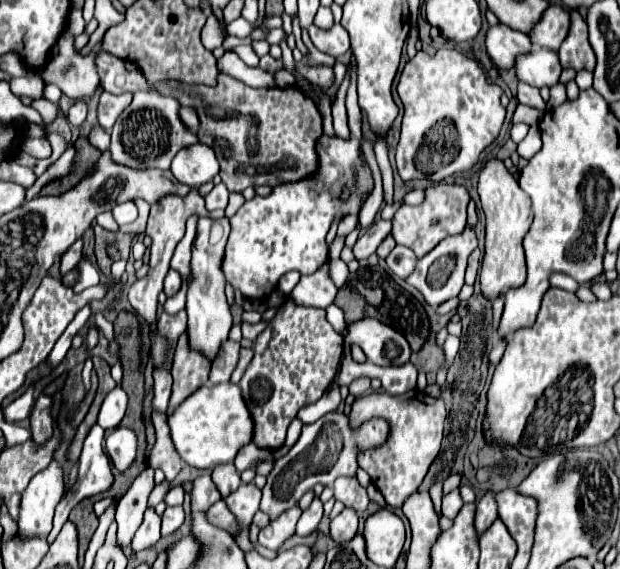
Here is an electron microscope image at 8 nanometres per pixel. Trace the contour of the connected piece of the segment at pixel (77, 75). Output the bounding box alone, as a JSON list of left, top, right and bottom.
[43,35,99,99]

